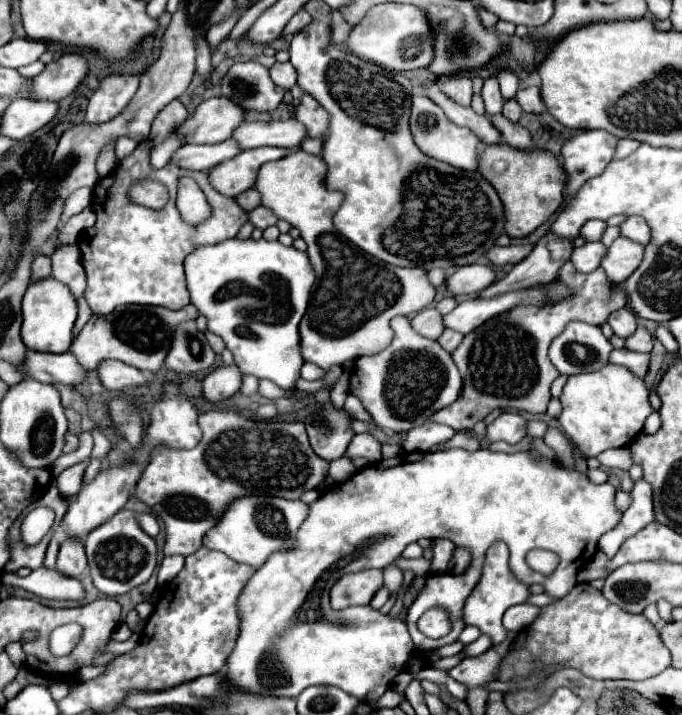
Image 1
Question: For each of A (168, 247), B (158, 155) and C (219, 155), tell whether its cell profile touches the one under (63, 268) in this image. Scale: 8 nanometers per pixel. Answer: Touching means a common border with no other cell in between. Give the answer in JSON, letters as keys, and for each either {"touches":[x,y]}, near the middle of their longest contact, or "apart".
{"A":{"touches":[83,267]},"B":"apart","C":"apart"}

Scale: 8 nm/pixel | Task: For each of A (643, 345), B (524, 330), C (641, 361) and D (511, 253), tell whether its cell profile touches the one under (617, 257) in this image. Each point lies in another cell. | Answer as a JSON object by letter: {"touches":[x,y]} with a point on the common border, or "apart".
{"A":"apart","B":{"touches":[609,278]},"C":"apart","D":"apart"}

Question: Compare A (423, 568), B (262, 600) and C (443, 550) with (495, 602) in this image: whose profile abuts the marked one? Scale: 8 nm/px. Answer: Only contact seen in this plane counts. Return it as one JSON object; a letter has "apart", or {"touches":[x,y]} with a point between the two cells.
{"A":"apart","B":{"touches":[482,574]},"C":"apart"}

